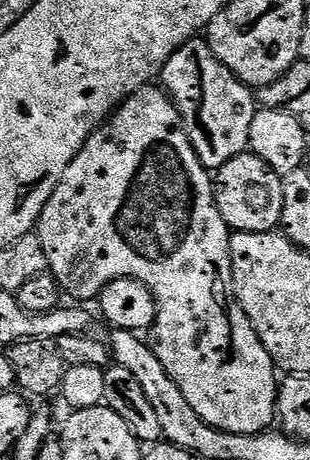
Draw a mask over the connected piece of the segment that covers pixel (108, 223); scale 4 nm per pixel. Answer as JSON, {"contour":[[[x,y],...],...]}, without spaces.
{"contour":[[[147,86],[136,90],[101,128],[90,135],[88,142],[80,150],[80,154],[76,154],[76,158],[68,166],[68,170],[64,170],[64,178],[60,178],[52,198],[48,198],[36,225],[36,235],[46,255],[48,271],[51,276],[58,279],[58,285],[62,287],[63,293],[67,297],[77,294],[78,280],[102,280],[101,282],[139,280],[144,282],[144,286],[148,286],[148,290],[152,290],[152,294],[158,302],[158,313],[152,329],[154,353],[156,358],[160,358],[160,366],[164,366],[164,370],[168,370],[172,382],[176,382],[176,386],[180,386],[180,394],[184,394],[184,398],[188,398],[188,406],[192,406],[192,410],[196,410],[196,414],[200,414],[204,423],[221,432],[240,434],[241,436],[256,436],[260,432],[267,431],[273,425],[270,423],[275,423],[280,380],[276,375],[276,369],[268,350],[264,350],[252,322],[244,314],[238,299],[234,297],[232,258],[230,257],[232,229],[224,222],[218,209],[211,173],[200,162],[200,158],[182,126],[182,119],[176,110],[174,101],[166,93],[165,88]]]}

